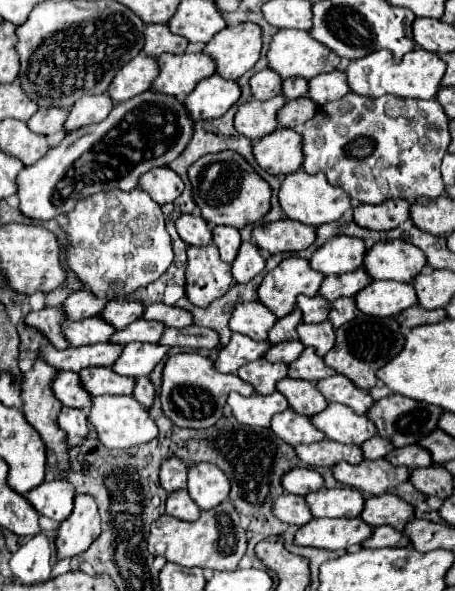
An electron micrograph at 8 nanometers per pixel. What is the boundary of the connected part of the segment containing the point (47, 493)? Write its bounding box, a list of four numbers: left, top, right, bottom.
[26,479,74,523]

